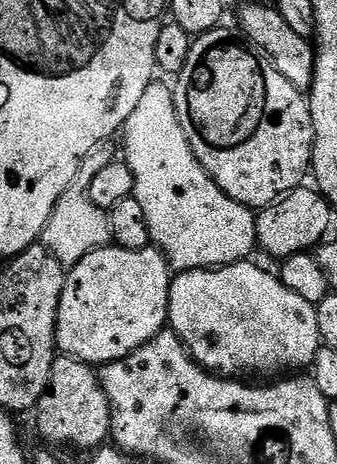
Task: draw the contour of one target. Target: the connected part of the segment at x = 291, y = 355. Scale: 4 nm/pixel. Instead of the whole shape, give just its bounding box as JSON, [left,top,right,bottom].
[167,259,320,378]

